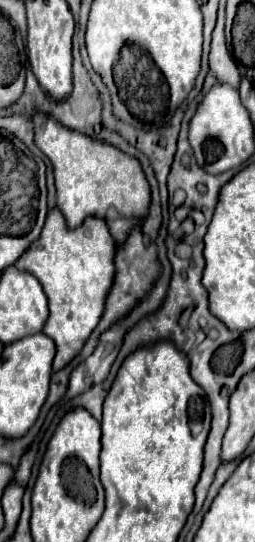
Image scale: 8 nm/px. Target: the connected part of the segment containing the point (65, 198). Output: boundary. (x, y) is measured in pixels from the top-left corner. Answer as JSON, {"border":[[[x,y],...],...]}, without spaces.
{"border":[[[34,114],[32,122],[34,122],[34,144],[50,158],[50,162],[54,166],[56,190],[58,190],[58,210],[64,214],[68,228],[70,230],[78,228],[88,216],[104,218],[116,244],[124,244],[126,238],[130,236],[130,232],[146,218],[146,214],[150,210],[150,184],[140,168],[140,162],[136,158],[116,150],[114,146],[110,146],[106,142],[98,142],[80,132],[72,132],[72,130],[64,128],[62,124],[58,124],[56,120],[46,118],[44,114]]]}

